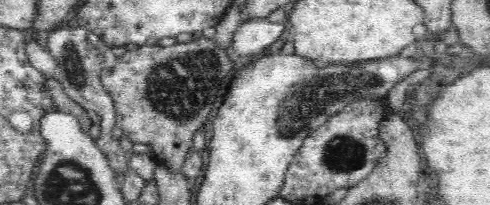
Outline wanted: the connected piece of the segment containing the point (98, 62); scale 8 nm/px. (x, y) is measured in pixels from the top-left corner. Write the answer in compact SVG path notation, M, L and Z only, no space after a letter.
M81 26L76 28L63 27L53 29L48 37L48 52L54 57L57 62L57 67L54 70L53 78L58 80L65 93L74 100L78 105L85 110L95 111L100 115L100 129L101 132L96 139L98 149L107 158L109 165L114 170L116 177L128 171L128 158L125 157L125 151L120 147L118 139L112 136L112 128L116 125L116 112L113 100L106 94L102 82L99 78L99 73L104 69L114 67L117 61L116 55L112 53L112 48L104 44L102 39L95 34L87 31Z

